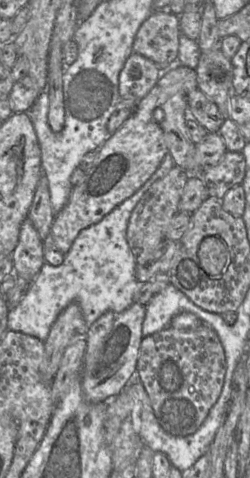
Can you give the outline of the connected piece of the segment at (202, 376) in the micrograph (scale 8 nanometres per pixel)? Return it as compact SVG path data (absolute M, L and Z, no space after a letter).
M202 324L193 330L167 327L143 337L136 371L162 429L171 436L185 437L199 429L218 400L226 369L225 351L217 333Z

